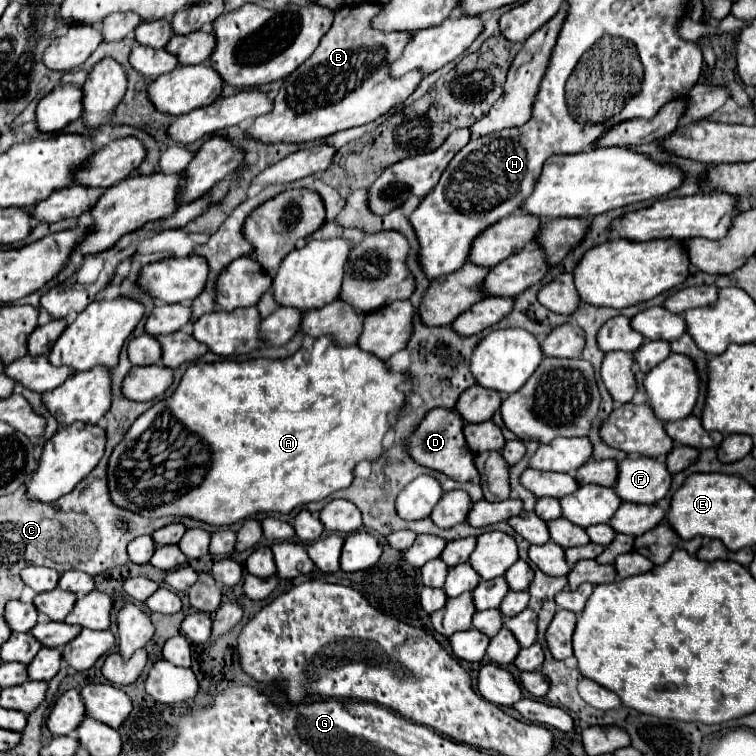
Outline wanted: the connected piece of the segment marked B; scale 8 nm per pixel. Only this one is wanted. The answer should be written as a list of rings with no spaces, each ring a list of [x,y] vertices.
[[[378,2],[346,4],[336,10],[336,18],[316,52],[298,66],[278,90],[274,108],[262,114],[248,128],[248,134],[262,142],[302,142],[320,140],[338,130],[374,122],[396,104],[402,104],[422,82],[420,70],[400,78],[390,76],[390,64],[400,58],[412,32],[382,32],[372,28],[372,18],[382,12]]]

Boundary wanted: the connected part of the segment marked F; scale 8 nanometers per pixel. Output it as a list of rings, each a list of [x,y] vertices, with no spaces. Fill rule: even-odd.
[[[626,458],[618,464],[616,494],[622,500],[654,504],[670,492],[672,474],[658,458]]]

